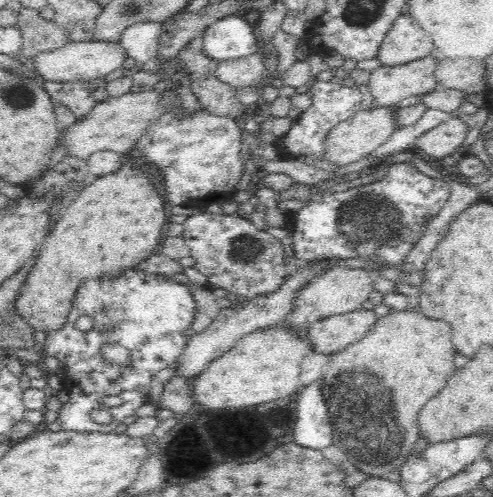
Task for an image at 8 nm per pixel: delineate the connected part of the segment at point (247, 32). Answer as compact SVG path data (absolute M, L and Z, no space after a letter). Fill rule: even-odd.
M241 16L220 18L203 32L203 51L219 63L261 52L257 32Z

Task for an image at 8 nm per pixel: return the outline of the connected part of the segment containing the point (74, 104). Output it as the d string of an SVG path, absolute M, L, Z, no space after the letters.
M94 78L88 82L43 82L46 92L55 102L68 106L77 120L82 120L94 106L97 100L92 98L91 91L106 87L105 78Z

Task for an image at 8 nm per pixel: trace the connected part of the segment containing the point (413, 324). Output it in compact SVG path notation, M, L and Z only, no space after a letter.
M419 309L394 311L380 317L376 321L376 328L372 328L372 332L368 332L364 339L357 340L332 355L322 382L322 392L333 428L333 444L344 451L348 460L367 478L399 475L405 460L412 454L414 444L420 437L420 429L416 424L422 406L432 396L436 396L448 384L448 378L456 372L456 352L450 344L450 338L452 328L446 321L432 320Z

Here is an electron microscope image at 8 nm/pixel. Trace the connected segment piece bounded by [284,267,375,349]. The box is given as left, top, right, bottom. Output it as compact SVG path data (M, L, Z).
M335 267L325 271L296 292L296 306L292 308L292 312L284 318L284 321L290 324L291 332L296 334L300 340L307 342L309 347L313 349L314 345L308 339L309 324L332 315L344 314L363 308L364 302L368 300L369 294L373 291L372 281L374 278L374 272L362 270L362 268Z

